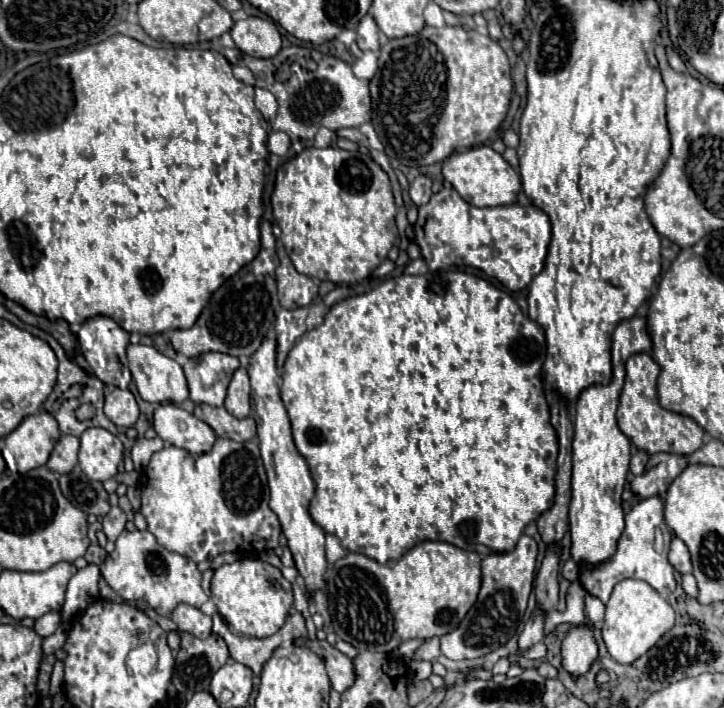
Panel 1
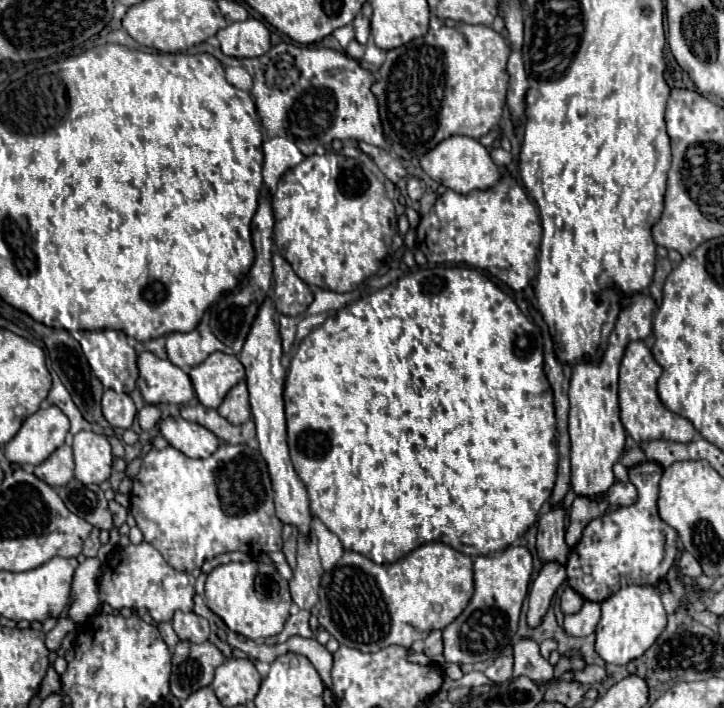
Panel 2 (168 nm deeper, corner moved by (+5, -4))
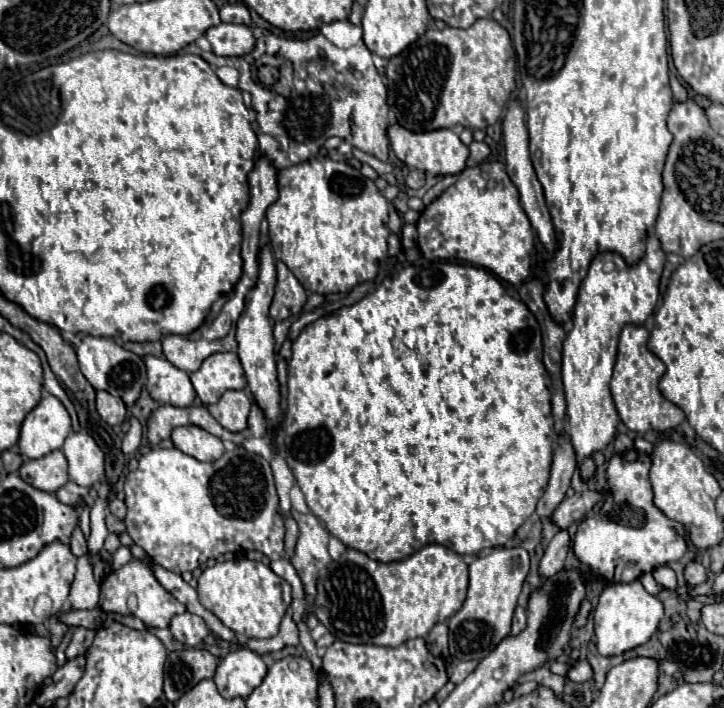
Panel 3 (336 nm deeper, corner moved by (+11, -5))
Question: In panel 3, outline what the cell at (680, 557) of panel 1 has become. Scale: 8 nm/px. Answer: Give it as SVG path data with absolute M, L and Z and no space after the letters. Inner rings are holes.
M690 562L688 564L688 568L686 568L686 572L684 572L684 578L686 578L686 582L688 584L692 584L692 586L696 586L696 584L702 584L702 582L706 582L706 568L700 564L700 562Z

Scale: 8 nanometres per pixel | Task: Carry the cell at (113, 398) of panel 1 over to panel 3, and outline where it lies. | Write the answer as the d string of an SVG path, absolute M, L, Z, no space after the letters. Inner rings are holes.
M97 391L96 392L96 408L98 408L98 414L102 416L102 420L110 426L116 426L116 424L122 424L124 418L126 418L126 404L108 394L106 391Z

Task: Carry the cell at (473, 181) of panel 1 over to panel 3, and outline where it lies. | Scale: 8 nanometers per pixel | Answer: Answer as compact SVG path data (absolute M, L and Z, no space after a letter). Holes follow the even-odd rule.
M392 124L388 126L388 140L396 158L402 160L408 168L418 168L428 174L440 174L440 176L458 174L460 170L466 168L468 146L464 146L462 140L450 128L438 128L436 132L408 132L408 128Z

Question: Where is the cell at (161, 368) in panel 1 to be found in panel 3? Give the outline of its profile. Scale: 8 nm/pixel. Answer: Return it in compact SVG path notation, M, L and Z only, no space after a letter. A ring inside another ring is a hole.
M148 356L146 374L146 388L156 402L172 406L190 406L194 402L196 390L190 382L190 376L184 370L170 364L168 360Z

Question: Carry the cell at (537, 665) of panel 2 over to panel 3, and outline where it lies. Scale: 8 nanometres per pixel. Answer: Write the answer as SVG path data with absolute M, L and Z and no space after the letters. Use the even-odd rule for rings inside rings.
M518 606L514 612L514 618L512 618L512 632L518 634L524 630L524 626L526 626L526 610L522 606Z

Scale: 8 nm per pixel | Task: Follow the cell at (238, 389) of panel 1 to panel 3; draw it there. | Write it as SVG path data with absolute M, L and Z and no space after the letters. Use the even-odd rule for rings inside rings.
M228 390L216 404L206 406L208 412L230 432L242 432L246 428L250 398L244 390Z

